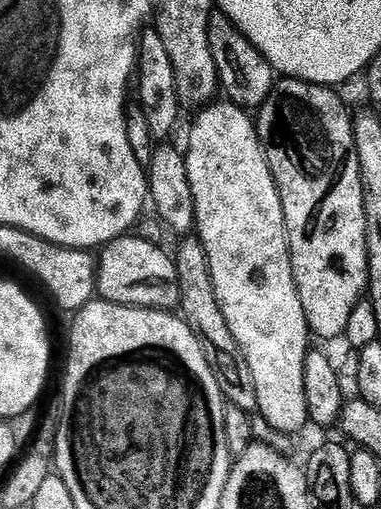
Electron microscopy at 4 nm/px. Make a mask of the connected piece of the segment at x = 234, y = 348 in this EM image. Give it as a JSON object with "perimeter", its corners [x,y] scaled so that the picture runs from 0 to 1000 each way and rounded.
{"perimeter":[[[493,466],[459,487],[457,507],[462,513],[462,534],[472,546],[472,599],[478,625],[501,642],[504,652],[525,664],[528,678],[535,680],[541,709],[572,749],[572,764],[588,776],[601,794],[609,792],[630,807],[669,809],[677,802],[677,772],[667,764],[667,741],[656,741],[656,717],[646,717],[646,701],[614,670],[614,654],[604,654],[604,639],[593,639],[593,623],[583,619],[583,607],[572,595],[572,576],[562,572],[562,552],[551,536],[551,513],[541,505],[541,489],[525,479],[522,468]]]}

